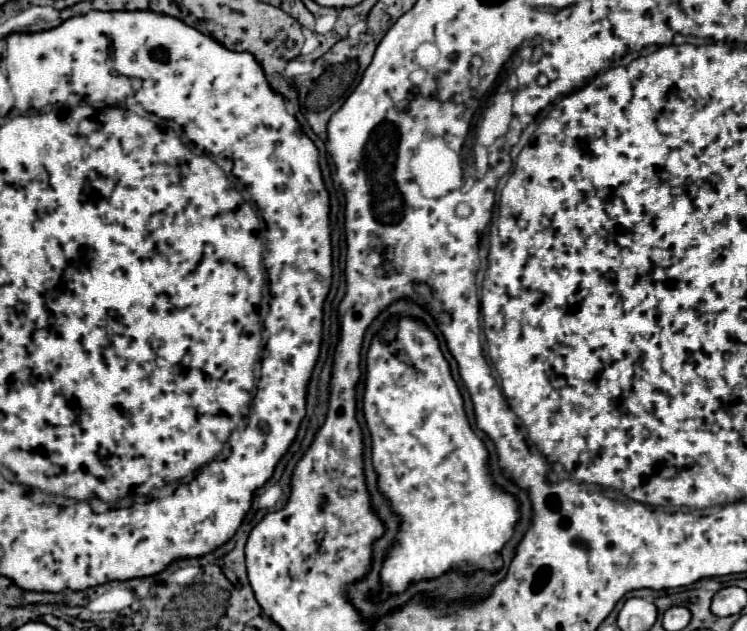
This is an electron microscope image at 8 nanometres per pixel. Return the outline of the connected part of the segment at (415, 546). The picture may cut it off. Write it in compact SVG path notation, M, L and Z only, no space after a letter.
M400 319L398 323L394 323L392 327L392 343L382 343L380 339L374 339L370 349L368 349L368 357L366 357L366 391L364 391L364 417L366 417L366 423L368 423L368 429L372 433L372 461L374 461L374 467L376 467L376 473L378 473L378 487L380 491L390 499L394 511L402 517L402 527L400 527L400 533L398 533L398 545L390 549L388 553L388 559L384 561L382 565L382 571L380 571L380 579L382 579L382 591L380 591L380 597L378 599L384 599L388 593L402 593L406 589L408 583L412 581L418 581L418 579L430 579L430 577L438 577L446 571L450 571L452 567L458 567L458 569L464 569L464 571L474 571L474 569L490 569L490 571L496 571L502 567L502 561L500 561L500 555L498 551L502 549L502 545L512 537L512 531L514 531L514 523L518 521L518 505L516 501L510 497L510 495L502 495L490 473L488 473L488 467L486 467L486 461L488 461L488 451L482 443L482 439L470 429L470 423L466 419L466 413L464 413L464 407L462 407L462 395L450 375L450 365L448 361L444 359L442 355L442 349L438 345L438 339L434 337L432 331L428 331L422 323L416 323L416 321L410 321L410 319Z

